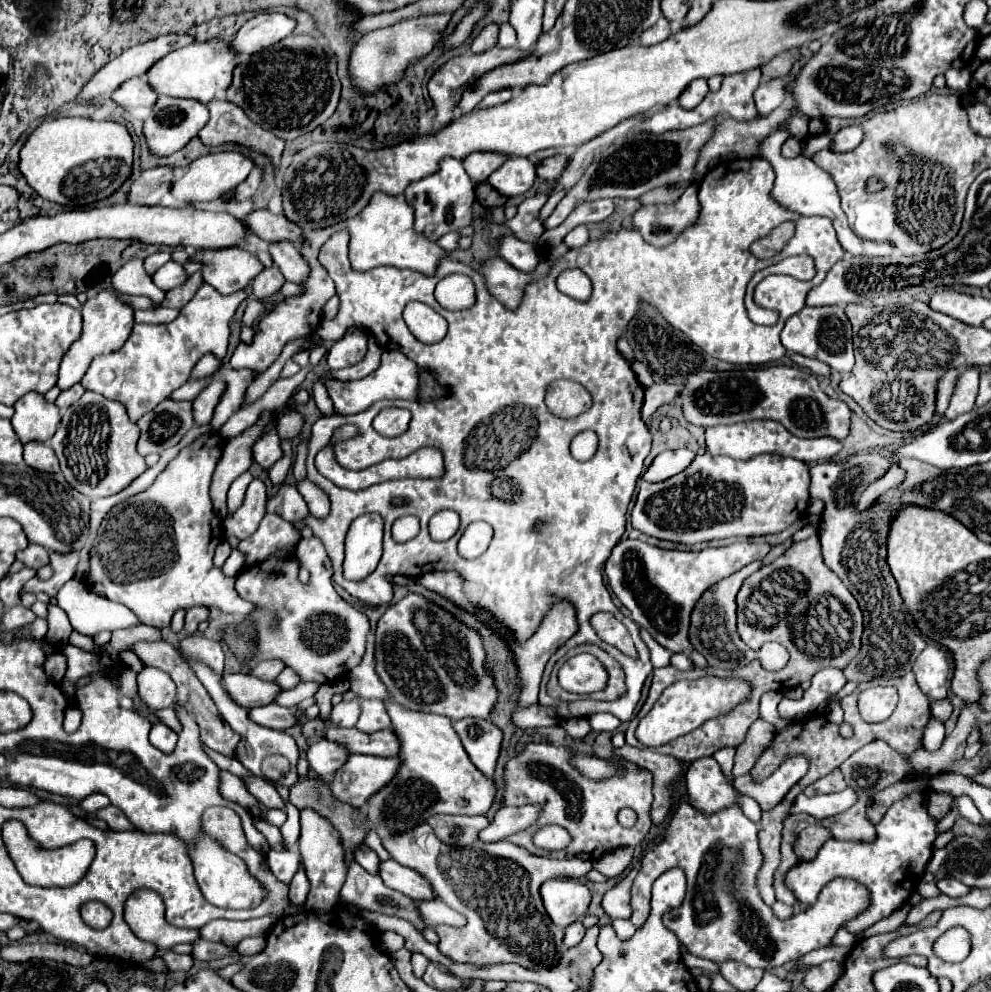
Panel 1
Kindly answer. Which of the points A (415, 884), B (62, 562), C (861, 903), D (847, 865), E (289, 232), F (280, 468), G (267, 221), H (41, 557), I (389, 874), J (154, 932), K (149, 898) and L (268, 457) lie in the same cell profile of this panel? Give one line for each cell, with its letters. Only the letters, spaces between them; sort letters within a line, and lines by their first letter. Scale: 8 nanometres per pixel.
A I
B
C
D
E G
F
H
J K
L

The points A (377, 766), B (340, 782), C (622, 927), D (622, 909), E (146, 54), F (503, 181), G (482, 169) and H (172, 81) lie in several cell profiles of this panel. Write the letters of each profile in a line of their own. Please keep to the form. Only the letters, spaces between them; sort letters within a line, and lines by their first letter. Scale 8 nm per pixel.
A B
C
D
E
F
G
H

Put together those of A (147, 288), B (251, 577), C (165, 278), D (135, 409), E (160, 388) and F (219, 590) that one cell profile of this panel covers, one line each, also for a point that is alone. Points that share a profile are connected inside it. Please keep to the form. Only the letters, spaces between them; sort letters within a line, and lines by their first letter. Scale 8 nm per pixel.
A
B
C
D E
F

